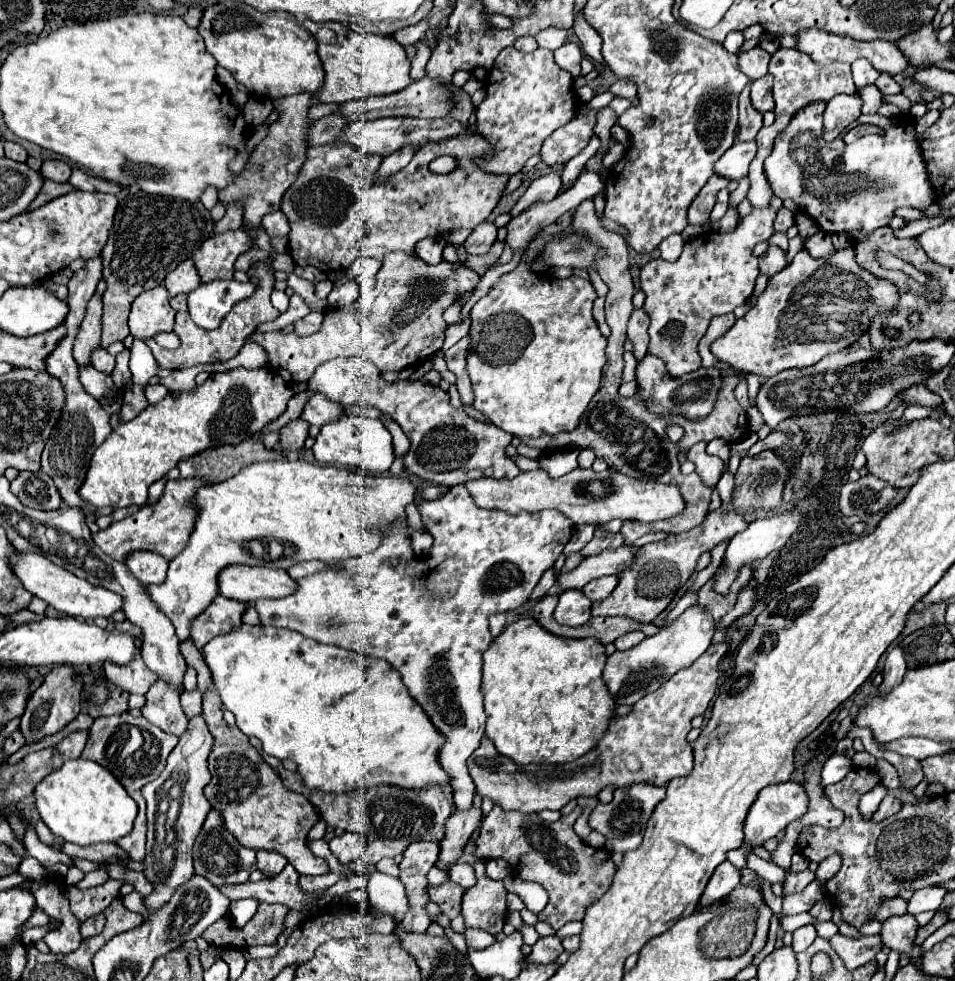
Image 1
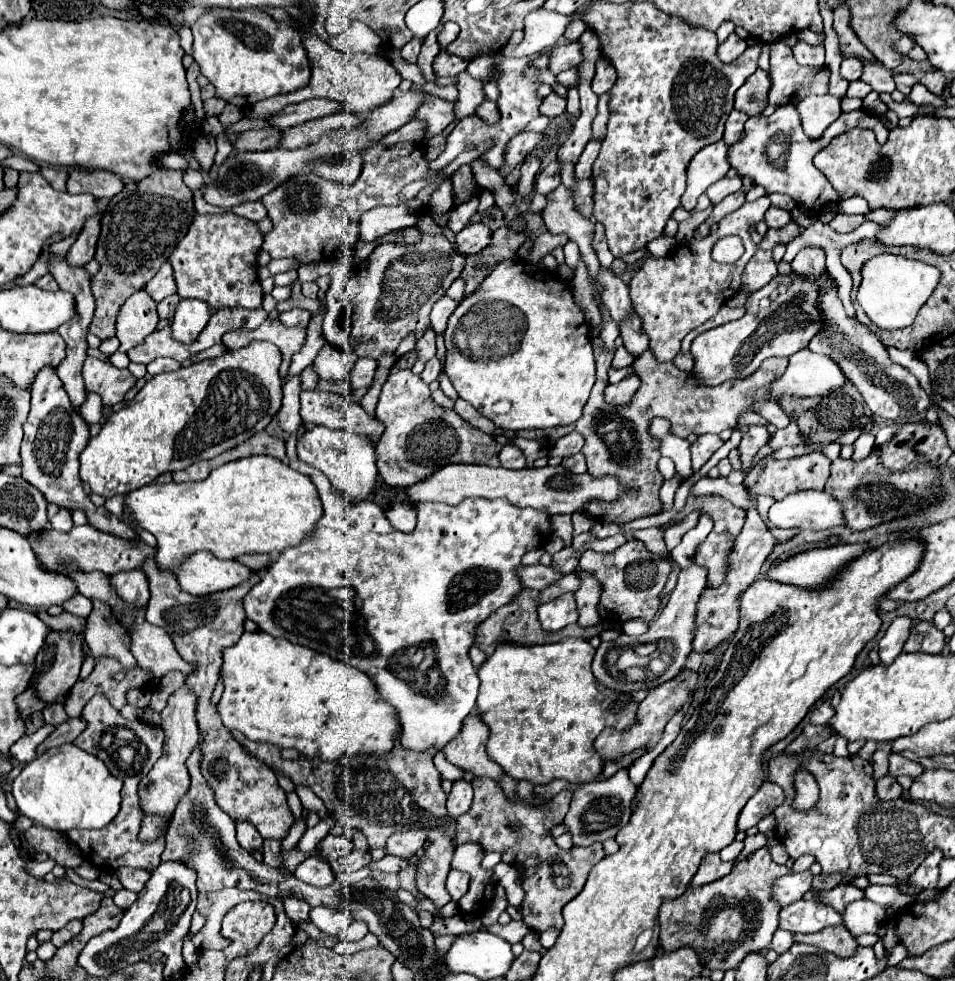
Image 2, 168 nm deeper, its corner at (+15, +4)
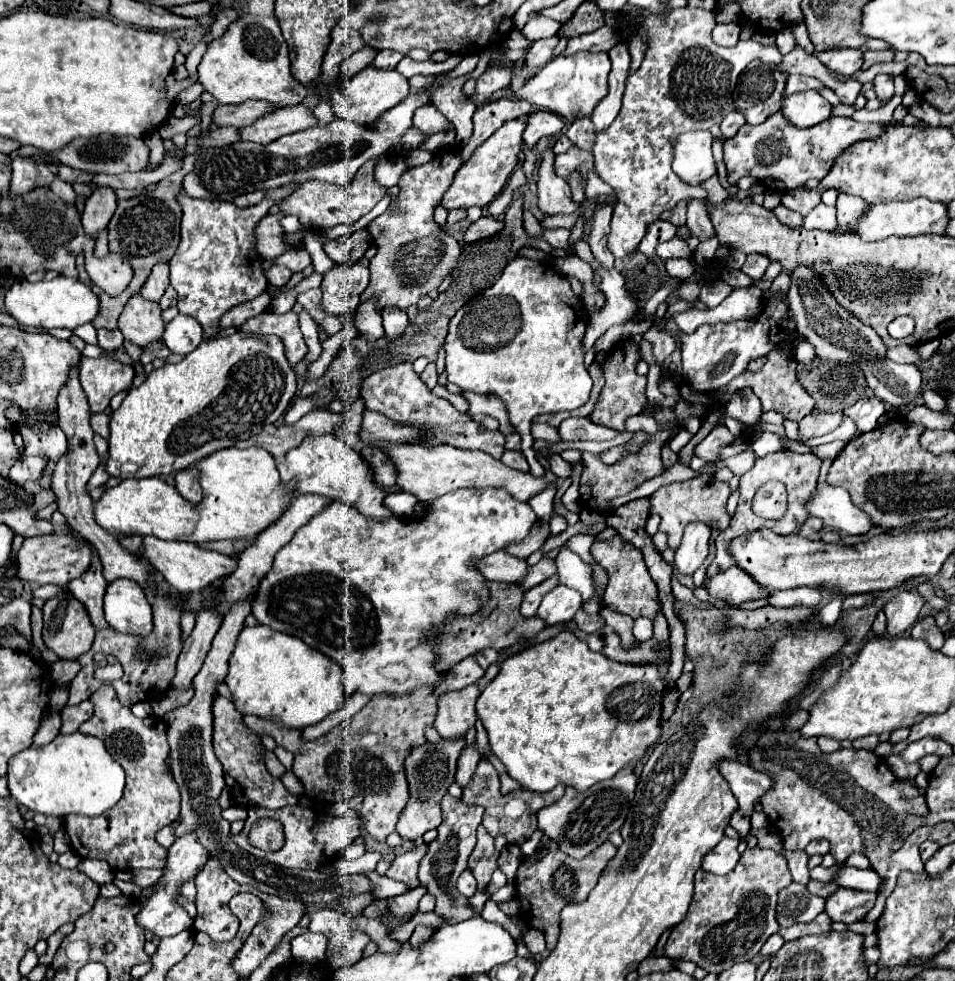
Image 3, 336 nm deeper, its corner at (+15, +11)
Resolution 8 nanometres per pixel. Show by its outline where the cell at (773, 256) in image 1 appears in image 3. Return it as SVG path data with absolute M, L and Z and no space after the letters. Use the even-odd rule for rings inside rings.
M753 253L753 255L747 257L747 261L745 261L745 265L743 265L741 271L747 273L751 279L761 279L765 275L767 267L769 267L769 259L763 257L763 255Z

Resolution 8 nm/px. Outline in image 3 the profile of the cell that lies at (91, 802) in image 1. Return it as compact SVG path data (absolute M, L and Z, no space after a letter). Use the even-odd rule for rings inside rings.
M79 731L71 735L57 735L51 743L43 747L27 747L21 753L9 761L9 771L7 771L7 787L11 797L25 805L27 809L35 813L45 813L53 817L65 817L69 813L81 813L87 817L95 817L111 809L123 795L125 787L125 771L121 765L107 753L105 745L101 739L91 737L91 735L81 735Z

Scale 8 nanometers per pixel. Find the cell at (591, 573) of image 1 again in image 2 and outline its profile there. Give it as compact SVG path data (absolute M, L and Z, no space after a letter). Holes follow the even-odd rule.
M543 564L519 566L519 578L525 584L525 588L533 588L533 590L539 590L539 592L543 588L547 588L549 584L557 582L561 576L563 574L555 566L543 566Z

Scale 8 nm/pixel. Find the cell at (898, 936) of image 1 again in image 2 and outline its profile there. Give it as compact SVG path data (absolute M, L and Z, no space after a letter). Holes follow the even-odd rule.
M859 900L847 906L843 914L843 924L853 936L861 934L877 934L881 924L887 920L887 912L883 906L871 900Z

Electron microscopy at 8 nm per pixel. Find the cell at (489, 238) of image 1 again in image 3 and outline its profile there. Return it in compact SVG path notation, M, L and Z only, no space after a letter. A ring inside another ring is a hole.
M481 217L477 223L473 223L467 229L465 241L473 243L473 241L479 241L479 239L485 239L485 237L491 237L491 235L499 233L501 229L503 229L503 221L499 221L495 217Z

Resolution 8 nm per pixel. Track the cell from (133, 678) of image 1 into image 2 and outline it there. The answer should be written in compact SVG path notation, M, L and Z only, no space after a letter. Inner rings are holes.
M93 600L93 612L87 618L85 640L95 660L117 658L125 670L133 670L137 666L137 660L129 648L129 636L121 624L113 620L111 608L103 602Z

